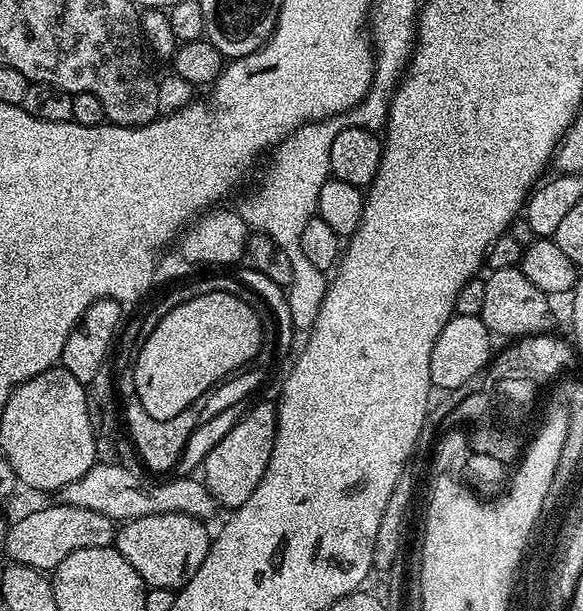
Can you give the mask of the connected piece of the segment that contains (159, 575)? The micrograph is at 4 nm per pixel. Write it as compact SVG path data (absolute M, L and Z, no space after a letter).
M155 514L124 521L118 527L114 547L133 564L133 568L143 577L148 587L160 586L166 590L175 590L185 583L201 568L201 560L211 547L212 535L202 521L187 514Z

